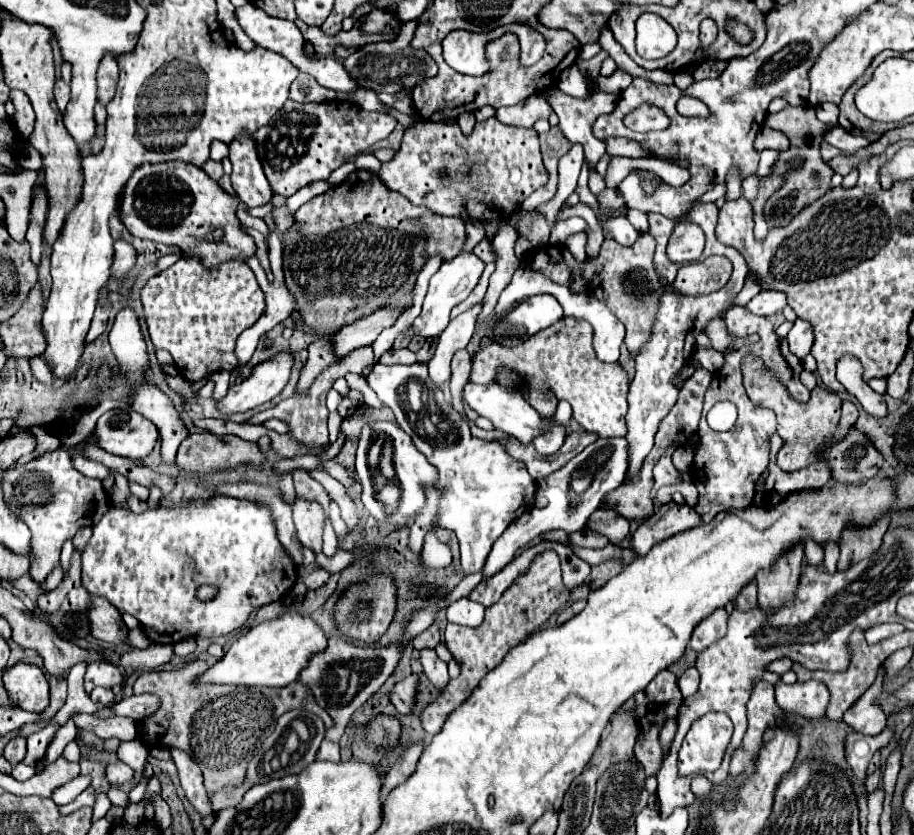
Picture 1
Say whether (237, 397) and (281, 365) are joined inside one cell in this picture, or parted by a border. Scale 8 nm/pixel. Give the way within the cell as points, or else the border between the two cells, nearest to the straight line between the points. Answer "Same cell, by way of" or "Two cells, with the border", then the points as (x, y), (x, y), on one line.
Same cell, by way of (264, 385)

